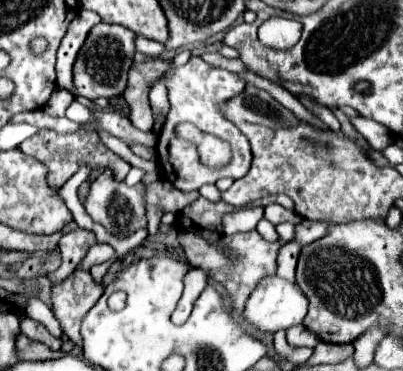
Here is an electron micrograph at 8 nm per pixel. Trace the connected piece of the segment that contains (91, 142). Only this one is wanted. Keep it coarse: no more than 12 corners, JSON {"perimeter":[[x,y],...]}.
{"perimeter":[[40,129],[20,145],[61,188],[82,165],[124,181],[130,163],[96,132]]}

